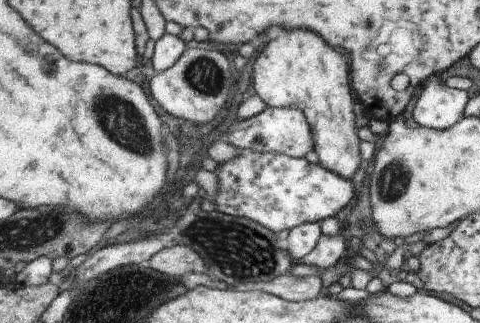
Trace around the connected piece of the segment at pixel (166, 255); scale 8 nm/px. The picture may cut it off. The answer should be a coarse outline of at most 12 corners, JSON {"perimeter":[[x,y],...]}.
{"perimeter":[[174,244],[149,259],[149,267],[170,277],[204,273],[190,247]]}

